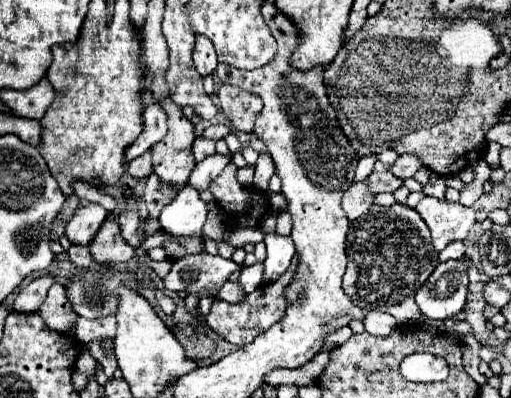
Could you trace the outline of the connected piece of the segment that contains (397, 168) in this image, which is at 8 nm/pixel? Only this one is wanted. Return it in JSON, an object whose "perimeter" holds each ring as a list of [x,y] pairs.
{"perimeter":[[[401,155],[393,165],[391,165],[391,171],[397,175],[397,177],[403,177],[403,179],[409,179],[413,177],[419,169],[423,169],[423,163],[419,163],[419,157],[415,155]]]}

